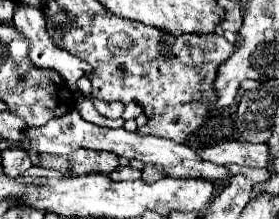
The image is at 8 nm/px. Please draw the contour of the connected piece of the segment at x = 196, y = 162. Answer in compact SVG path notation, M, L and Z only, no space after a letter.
M71 108L67 114L49 120L45 126L39 128L27 128L27 138L25 138L25 146L29 146L33 152L37 154L71 154L73 150L79 148L93 148L93 150L109 150L115 152L127 160L137 158L143 164L153 164L153 166L161 166L163 172L171 178L205 178L213 184L223 184L231 178L229 170L223 166L215 166L207 160L203 160L201 156L197 156L191 148L187 148L185 144L175 144L167 138L157 138L157 136L141 136L135 132L127 132L125 128L117 128L117 130L109 130L109 128L99 128L95 124L89 124L87 120L81 118L81 114Z

